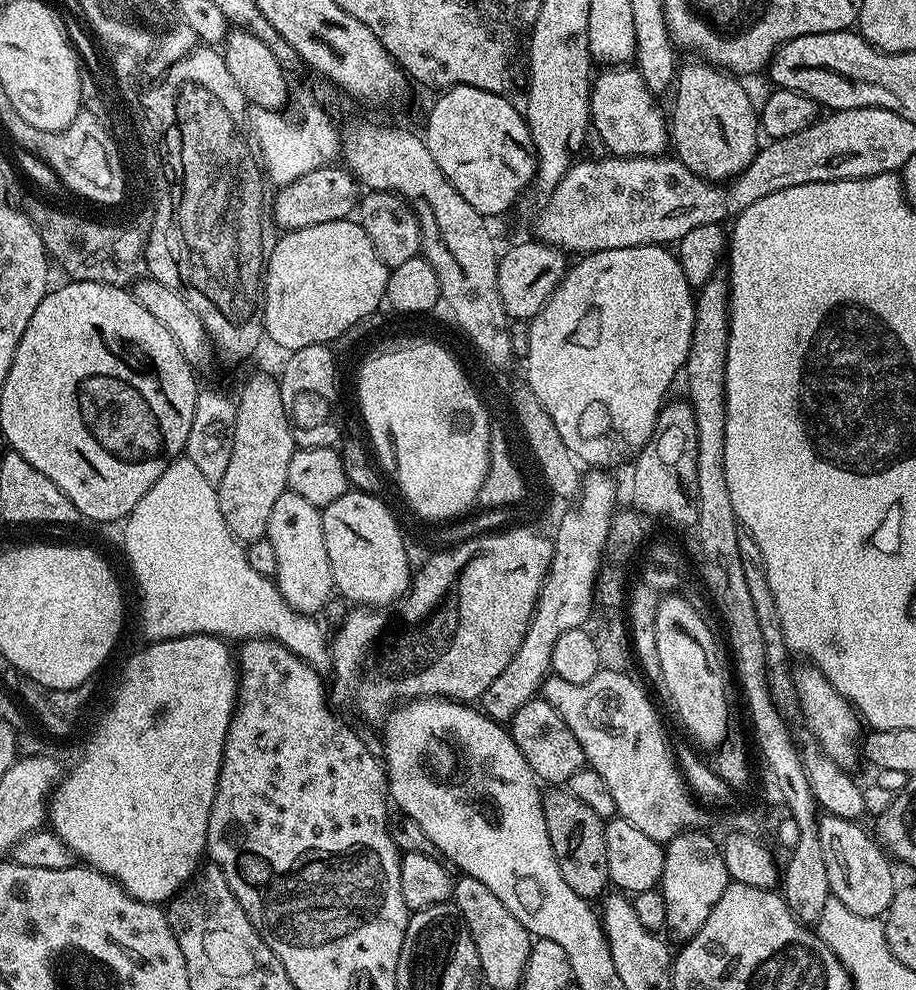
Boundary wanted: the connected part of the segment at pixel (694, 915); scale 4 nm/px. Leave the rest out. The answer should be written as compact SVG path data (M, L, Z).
M685 830L669 840L664 850L664 869L658 885L666 898L666 928L686 942L710 918L710 910L728 889L730 877L726 870L724 854L719 843L716 844L704 830Z

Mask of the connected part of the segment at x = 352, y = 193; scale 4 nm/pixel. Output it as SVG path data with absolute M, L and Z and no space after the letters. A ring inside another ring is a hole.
M347 167L319 168L275 193L272 206L273 218L281 229L291 230L306 226L322 226L322 222L349 219L357 211L362 195L361 185Z

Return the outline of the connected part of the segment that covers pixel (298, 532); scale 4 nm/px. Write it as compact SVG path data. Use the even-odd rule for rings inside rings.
M286 490L274 502L274 510L270 510L268 519L267 540L274 546L277 559L277 570L274 577L276 589L304 616L315 617L316 612L323 613L329 600L334 596L330 558L326 554L326 538L322 530L322 512L302 494L294 494Z

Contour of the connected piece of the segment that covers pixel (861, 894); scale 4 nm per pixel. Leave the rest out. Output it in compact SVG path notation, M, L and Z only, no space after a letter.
M824 814L819 817L819 822L818 838L822 838L822 854L826 854L826 874L830 878L831 895L836 896L847 909L855 914L883 917L898 887L898 881L892 877L892 868L888 865L889 857L885 849L871 835L868 837L859 828L860 824L856 820Z

